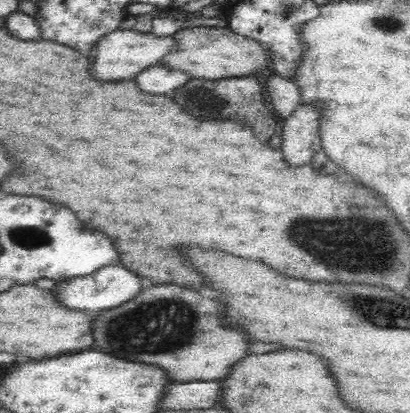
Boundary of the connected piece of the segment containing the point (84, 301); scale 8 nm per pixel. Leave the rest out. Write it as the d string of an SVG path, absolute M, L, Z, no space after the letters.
M109 264L97 268L92 274L55 281L52 296L65 308L79 311L102 311L126 303L139 289L136 273L123 265Z

